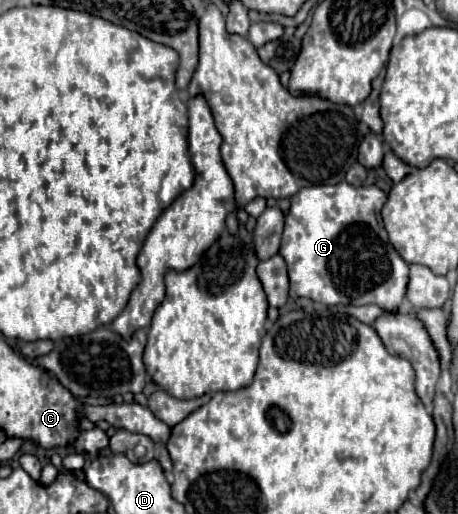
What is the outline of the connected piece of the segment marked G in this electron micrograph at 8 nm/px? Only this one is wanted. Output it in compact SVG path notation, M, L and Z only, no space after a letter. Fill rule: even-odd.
M341 181L341 183L335 183L335 185L319 185L319 187L305 187L301 191L297 191L297 195L291 197L291 209L285 217L285 231L283 231L283 253L279 251L279 255L285 257L287 261L287 271L291 275L291 291L289 295L293 299L297 297L307 297L307 299L313 299L313 301L319 301L319 303L325 303L325 305L379 305L381 309L385 311L395 311L403 305L403 297L405 297L405 287L407 287L407 273L409 273L409 265L397 255L397 251L393 249L393 245L389 243L387 239L387 231L383 227L383 221L381 221L381 207L385 205L387 201L387 195L377 187L377 185L361 185L361 187L355 187L347 181Z

